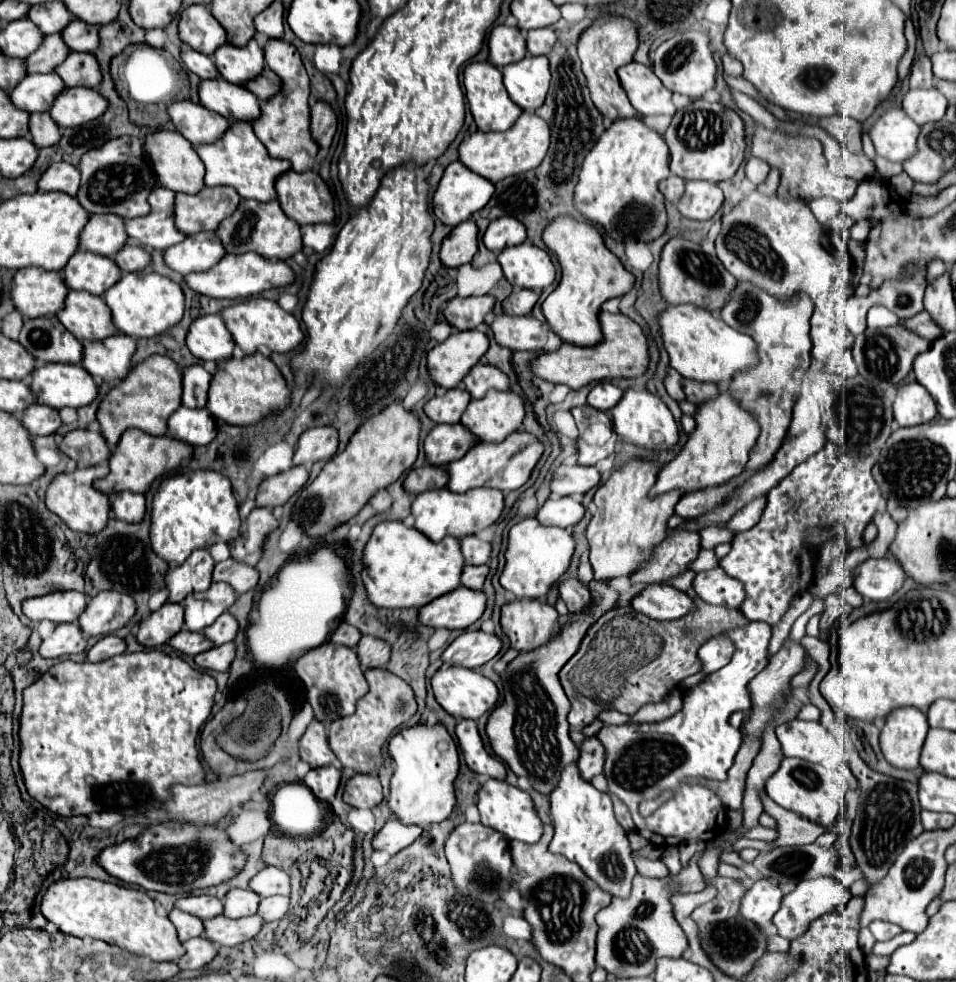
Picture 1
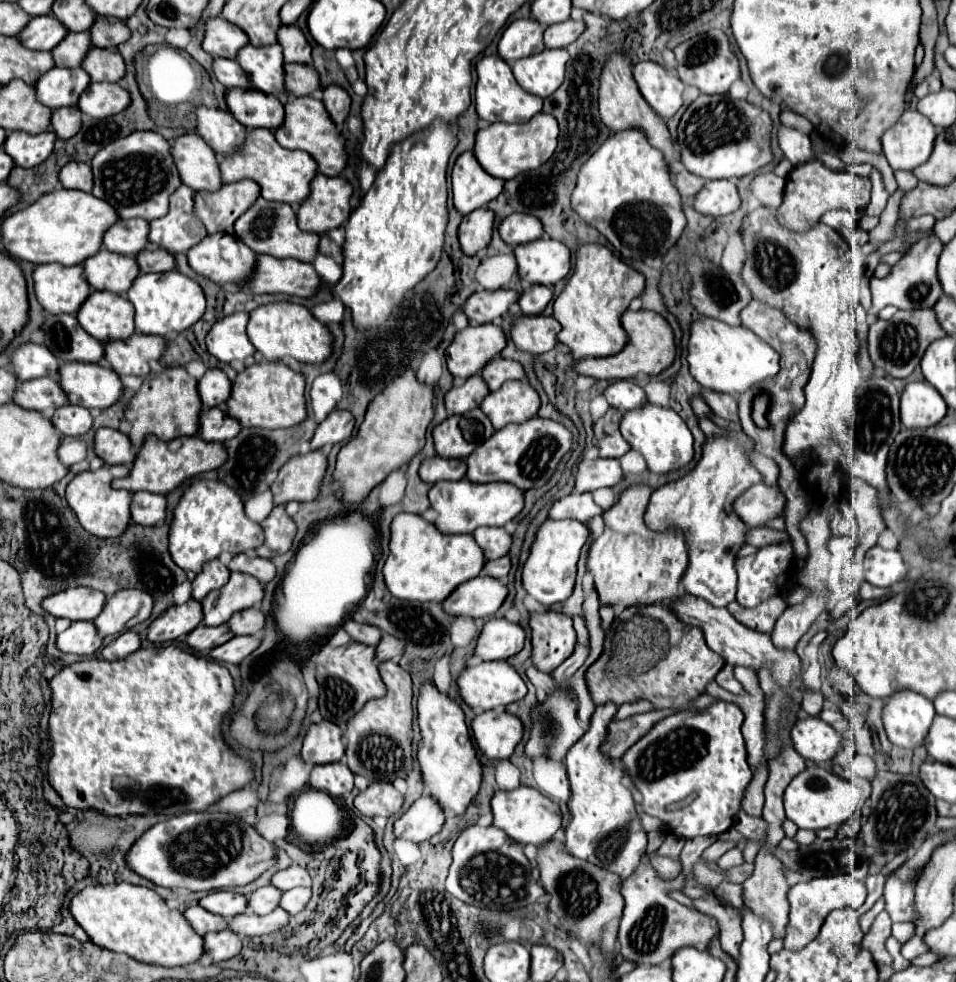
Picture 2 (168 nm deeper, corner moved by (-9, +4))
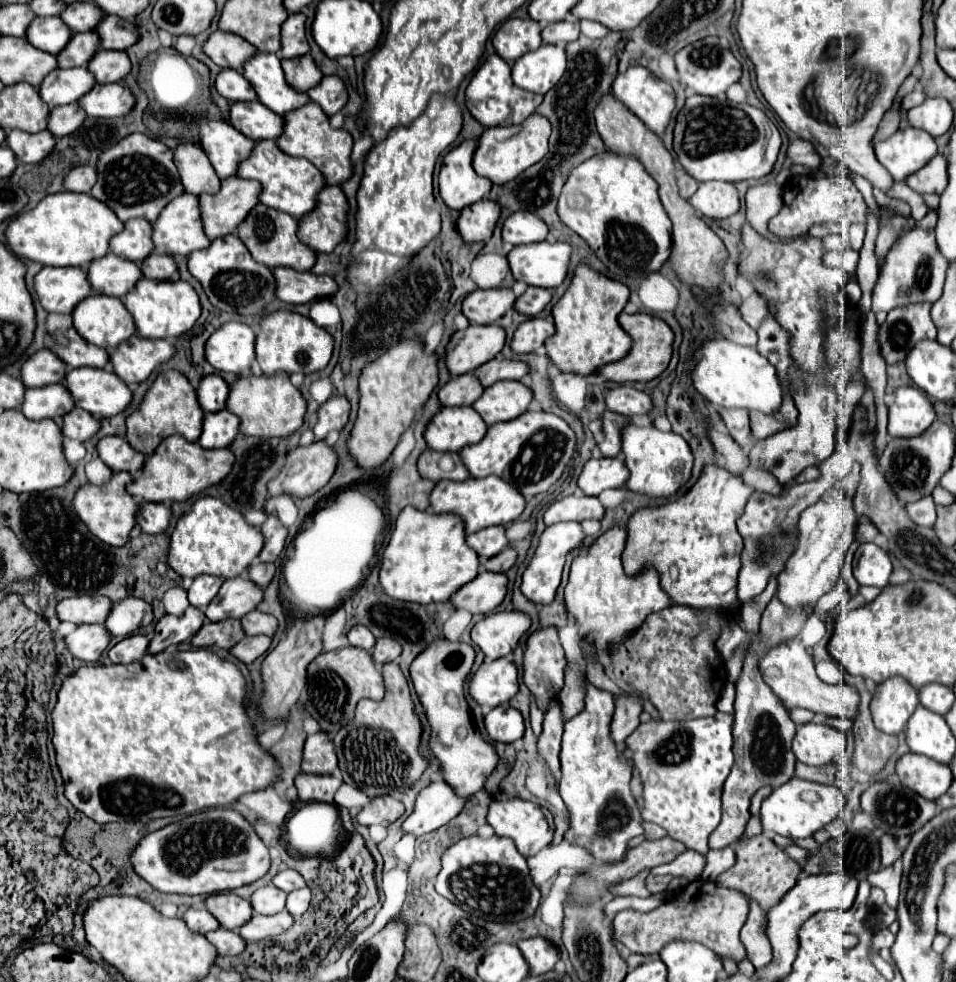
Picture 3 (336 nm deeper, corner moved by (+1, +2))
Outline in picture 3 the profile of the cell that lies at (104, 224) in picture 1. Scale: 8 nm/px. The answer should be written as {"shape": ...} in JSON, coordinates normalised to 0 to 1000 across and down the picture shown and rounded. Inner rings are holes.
{"shape":[[[135,223],[131,227],[131,233],[116,241],[114,252],[116,258],[147,268],[160,254],[158,227],[152,223]]]}

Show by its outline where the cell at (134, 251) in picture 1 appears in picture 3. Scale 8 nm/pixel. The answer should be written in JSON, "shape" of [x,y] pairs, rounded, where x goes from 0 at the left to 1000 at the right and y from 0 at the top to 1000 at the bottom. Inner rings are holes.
{"shape":[[[158,258],[156,262],[152,262],[147,266],[147,278],[150,278],[150,282],[162,284],[162,286],[175,286],[175,284],[183,282],[185,270],[183,270],[181,262],[177,262],[177,260]]]}

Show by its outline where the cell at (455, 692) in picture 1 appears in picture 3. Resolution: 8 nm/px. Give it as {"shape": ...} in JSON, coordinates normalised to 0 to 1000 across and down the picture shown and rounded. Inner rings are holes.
{"shape":[[[530,669],[505,673],[491,693],[491,708],[509,720],[520,720],[535,714],[543,704],[541,679]]]}

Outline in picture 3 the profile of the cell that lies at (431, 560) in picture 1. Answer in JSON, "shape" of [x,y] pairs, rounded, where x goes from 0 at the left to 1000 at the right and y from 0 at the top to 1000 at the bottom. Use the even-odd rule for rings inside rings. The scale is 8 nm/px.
{"shape":[[[422,518],[399,567],[396,594],[411,610],[447,616],[470,612],[470,608],[480,598],[497,590],[499,584],[499,563],[486,555],[486,539],[478,526],[457,526],[455,522]]]}

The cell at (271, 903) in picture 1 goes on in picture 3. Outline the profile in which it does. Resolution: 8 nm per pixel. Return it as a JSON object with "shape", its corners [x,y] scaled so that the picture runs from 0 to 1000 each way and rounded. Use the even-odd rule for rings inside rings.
{"shape":[[[317,903],[317,905],[304,907],[304,909],[300,911],[300,924],[298,924],[298,926],[300,926],[309,936],[313,936],[313,934],[321,928],[323,918],[325,918],[325,907],[323,907],[323,903]]]}

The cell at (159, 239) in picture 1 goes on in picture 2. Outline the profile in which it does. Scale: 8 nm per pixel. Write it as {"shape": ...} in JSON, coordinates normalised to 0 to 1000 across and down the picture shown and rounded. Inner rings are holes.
{"shape":[[[189,188],[179,199],[177,217],[158,225],[158,247],[175,254],[177,258],[196,258],[198,252],[217,241],[217,233],[202,219],[202,199],[204,195],[196,188]]]}

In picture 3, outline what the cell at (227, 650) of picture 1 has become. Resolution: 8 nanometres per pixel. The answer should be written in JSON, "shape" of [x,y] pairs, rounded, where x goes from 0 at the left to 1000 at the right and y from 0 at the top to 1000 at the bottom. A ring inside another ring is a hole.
{"shape":[[[267,647],[267,649],[254,649],[248,657],[244,657],[240,661],[240,665],[244,669],[248,669],[250,673],[254,673],[256,677],[260,677],[263,673],[267,673],[271,667],[275,667],[283,657],[283,649],[279,647]]]}

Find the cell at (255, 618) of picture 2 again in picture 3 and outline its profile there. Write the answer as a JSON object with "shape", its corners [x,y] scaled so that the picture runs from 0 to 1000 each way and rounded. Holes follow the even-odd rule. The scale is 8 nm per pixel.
{"shape":[[[263,622],[252,630],[254,643],[256,647],[281,647],[286,649],[288,641],[290,641],[290,630],[286,626],[273,624],[273,622]]]}

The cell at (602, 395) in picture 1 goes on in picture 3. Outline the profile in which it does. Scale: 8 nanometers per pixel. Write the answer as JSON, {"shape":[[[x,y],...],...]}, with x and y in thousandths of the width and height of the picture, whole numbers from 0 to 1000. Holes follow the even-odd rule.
{"shape":[[[654,392],[637,396],[633,402],[633,410],[637,419],[643,419],[654,425],[673,423],[681,416],[681,404],[677,400],[666,398],[664,394],[654,394]]]}

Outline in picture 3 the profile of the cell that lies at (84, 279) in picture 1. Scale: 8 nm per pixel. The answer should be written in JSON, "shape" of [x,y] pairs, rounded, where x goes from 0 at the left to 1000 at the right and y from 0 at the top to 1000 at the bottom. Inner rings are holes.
{"shape":[[[112,258],[110,262],[104,262],[93,268],[91,284],[99,298],[129,302],[147,284],[147,274],[139,266]]]}

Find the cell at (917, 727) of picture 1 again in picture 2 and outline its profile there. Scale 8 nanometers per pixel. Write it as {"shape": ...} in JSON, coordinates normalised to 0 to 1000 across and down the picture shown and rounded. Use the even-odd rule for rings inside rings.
{"shape":[[[940,704],[940,708],[932,708],[924,720],[924,738],[930,755],[947,763],[957,763],[965,757],[976,730],[976,714],[957,708],[957,704]]]}

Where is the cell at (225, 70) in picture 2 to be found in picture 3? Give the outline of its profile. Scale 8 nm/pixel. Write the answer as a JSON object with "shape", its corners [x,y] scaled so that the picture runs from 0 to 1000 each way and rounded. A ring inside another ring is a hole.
{"shape":[[[231,70],[231,74],[225,78],[225,91],[242,105],[269,101],[269,95],[265,95],[260,82],[256,82],[256,78],[246,70]]]}

